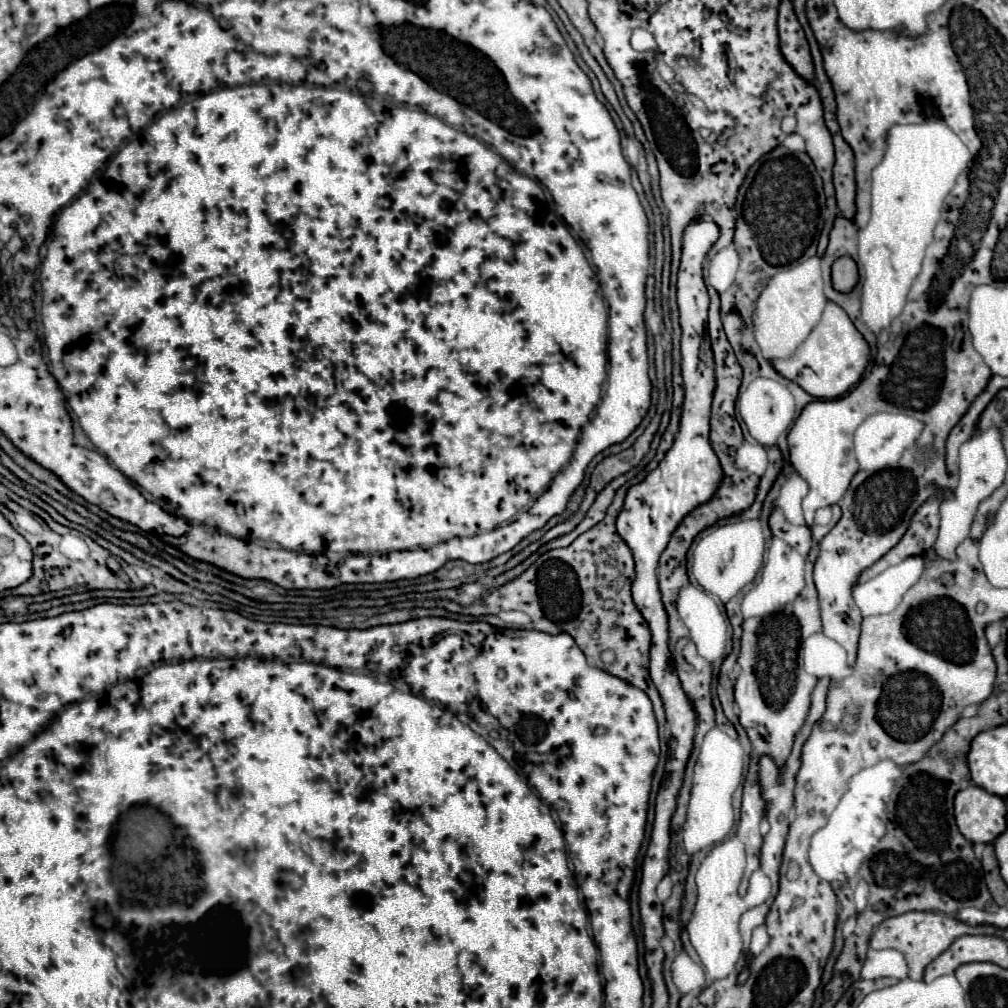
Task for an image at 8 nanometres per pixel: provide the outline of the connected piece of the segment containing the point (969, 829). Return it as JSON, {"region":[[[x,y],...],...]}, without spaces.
{"region":[[[969,786],[955,796],[955,822],[967,840],[989,844],[1007,828],[1005,800]]]}

